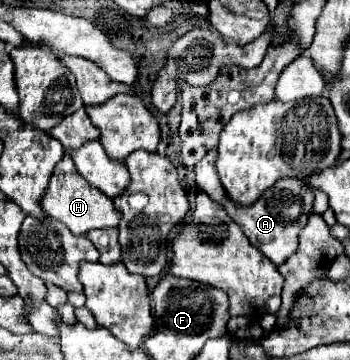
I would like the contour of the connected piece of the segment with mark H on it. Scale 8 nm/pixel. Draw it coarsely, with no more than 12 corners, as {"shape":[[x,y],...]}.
{"shape":[[68,153],[40,205],[74,235],[118,227],[112,199]]}

